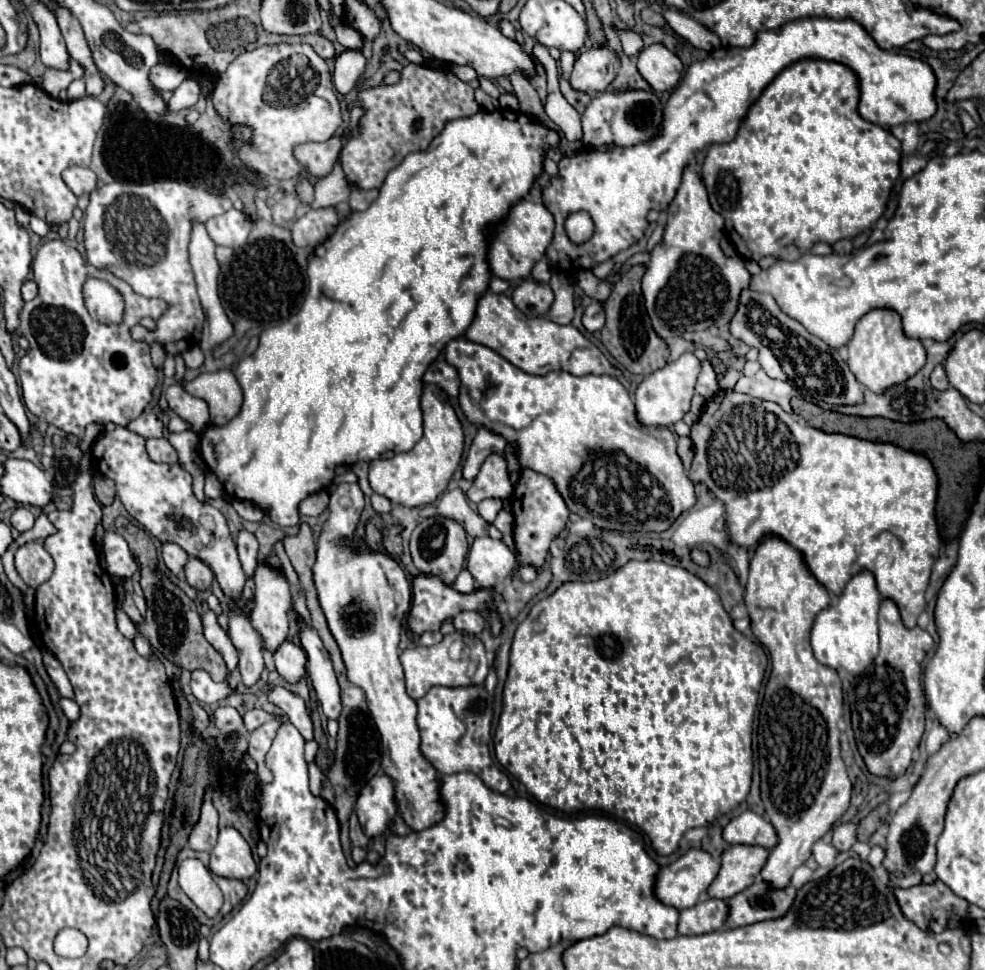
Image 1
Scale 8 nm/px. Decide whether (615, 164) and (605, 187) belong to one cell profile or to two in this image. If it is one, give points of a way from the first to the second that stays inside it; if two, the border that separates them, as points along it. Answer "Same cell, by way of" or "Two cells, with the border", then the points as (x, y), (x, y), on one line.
Same cell, by way of (610, 176)

